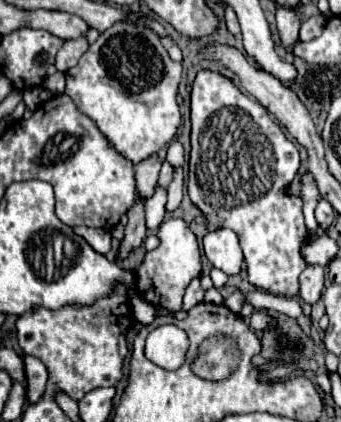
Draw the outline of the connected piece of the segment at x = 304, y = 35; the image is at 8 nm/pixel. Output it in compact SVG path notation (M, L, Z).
M311 16L311 18L307 18L303 22L303 26L301 26L299 38L301 40L313 40L313 38L317 38L323 32L323 24L325 24L323 16Z

